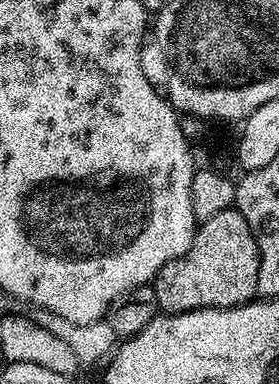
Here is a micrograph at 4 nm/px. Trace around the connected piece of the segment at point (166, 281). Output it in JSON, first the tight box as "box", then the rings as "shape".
{"box":[154,209,260,315],"shape":[[[237,209],[221,211],[208,221],[198,223],[192,245],[176,261],[168,261],[164,269],[154,279],[156,301],[159,312],[167,315],[179,315],[185,311],[199,311],[209,307],[241,307],[258,295],[258,274],[260,273],[260,253],[254,240],[254,234],[248,229],[248,221]]]}

